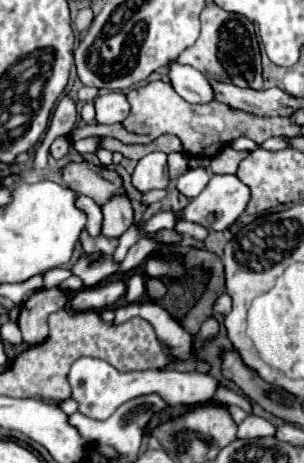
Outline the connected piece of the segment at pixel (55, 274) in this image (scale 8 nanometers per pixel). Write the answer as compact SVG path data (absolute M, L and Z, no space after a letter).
M59 267L59 269L51 269L47 271L45 275L45 289L51 289L51 287L57 287L61 281L65 281L67 277L71 277L71 271L67 267Z

